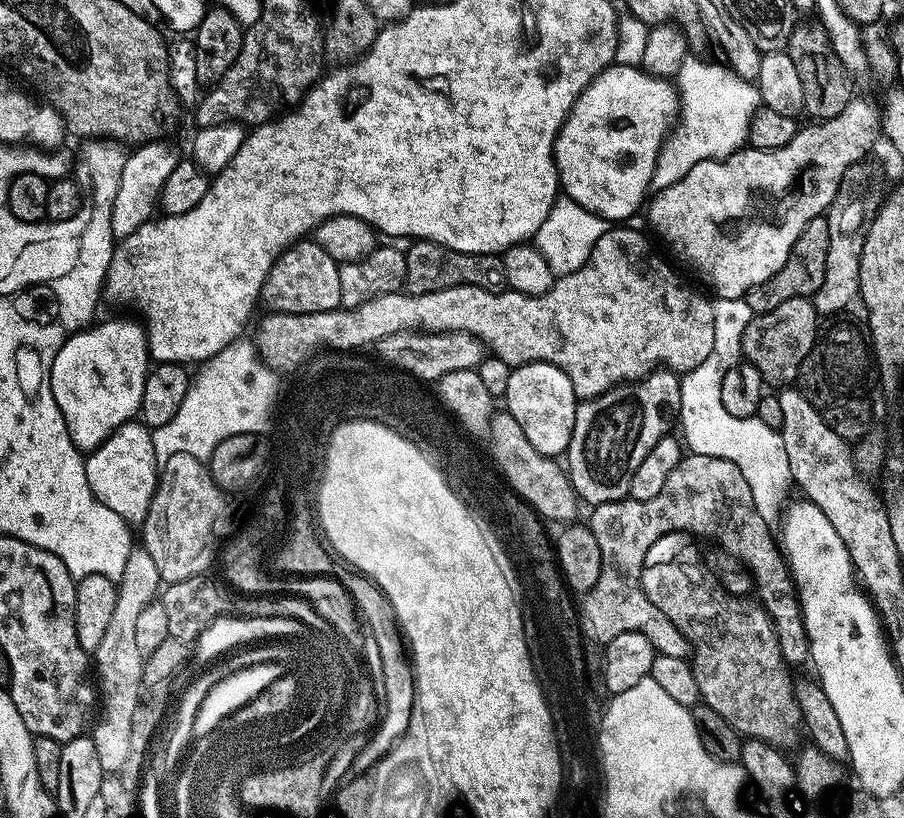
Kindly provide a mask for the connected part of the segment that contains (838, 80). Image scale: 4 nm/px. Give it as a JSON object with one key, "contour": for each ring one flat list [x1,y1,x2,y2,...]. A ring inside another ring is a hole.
{"contour":[[819,22,797,23,795,30,790,34,786,50,790,58,794,58,794,66,798,66,798,78,802,81,804,112,812,115,811,119,816,122,842,114,842,110,854,98,854,80,831,48,831,40,823,26]]}

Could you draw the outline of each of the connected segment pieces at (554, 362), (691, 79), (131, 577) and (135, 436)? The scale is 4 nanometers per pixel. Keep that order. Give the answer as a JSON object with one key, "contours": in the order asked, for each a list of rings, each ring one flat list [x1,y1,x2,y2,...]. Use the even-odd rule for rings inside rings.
{"contours":[[[632,226,609,227,608,231,602,234,602,238,598,238,598,242,594,246,590,258,586,258,584,265,576,272,571,272,557,278,552,284,552,289,541,296,527,296,521,292,513,292,511,290,491,292,490,290,482,290,478,286,450,286,450,290,438,290,437,292,422,294,421,296,410,296,406,292,399,290,370,298,366,302,362,302,357,308,338,307,329,312,315,312,314,314,286,314,285,312,269,311,267,313,268,316,262,317,260,321,258,321,259,319,255,321,255,324,257,324,254,324,254,331,259,335,260,350,264,353,264,357,267,357,269,368,277,374,285,374,284,372,291,373,293,370,296,370,297,360,300,360,304,351,308,347,311,347,312,344,316,344,316,341,337,345,360,344,362,347,365,347,367,340,375,343,379,339,385,340,390,334,413,332,415,330,424,332,465,332,471,336,476,336,491,352,491,355,502,358,502,362,513,366,521,364,549,364,550,366,558,366,558,370,562,370,562,374,566,374,566,378,570,378,576,395,580,398,600,396,603,392,608,392,618,384,630,380,640,380,643,376,649,376,661,366,667,366,677,374,694,370,694,366,702,366,702,362,706,362,706,357,710,355,710,350,714,350,714,310,712,309,712,300,709,297,704,297,700,292,695,292,690,285,683,284,680,281,679,274,652,249,651,242,638,229,628,227]],[[689,54,674,77,680,94,680,115,678,125,658,154,648,187,652,194,686,178,686,174,690,174,698,162,725,160,739,152,749,143,752,119,762,107,760,91,755,83,734,74,727,63,715,64,712,60,699,60,696,56,699,55]],[[134,546,126,560,122,578,116,582,114,611,102,634,98,650,92,653,94,672,100,678,102,690,102,722,92,730,99,762,106,774,118,774,131,753,130,736,135,733,132,717,141,701,145,657,138,651,135,627,147,605,157,599,162,581,158,566,143,546]],[[129,422,117,428,85,459,86,482,98,502,110,506,110,510,114,510,114,514,118,514,118,518,125,520,129,526,140,526,156,493,158,468,155,460,151,431,139,422]]]}

